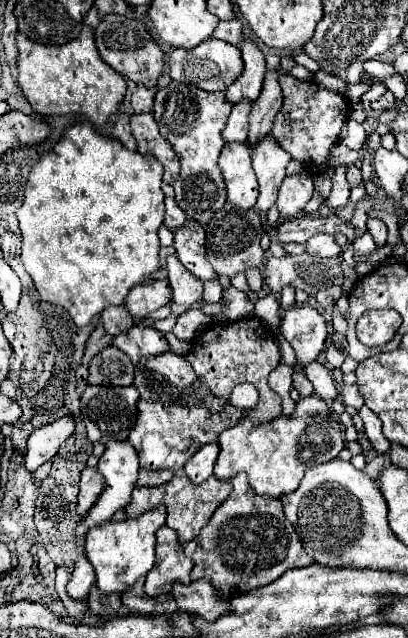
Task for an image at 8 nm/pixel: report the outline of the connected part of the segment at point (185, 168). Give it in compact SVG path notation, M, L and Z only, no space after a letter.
M171 81L167 87L159 87L155 93L153 117L161 129L161 137L167 139L181 163L181 175L173 183L175 201L185 211L185 215L199 225L207 225L215 211L219 211L225 201L225 183L217 167L217 157L223 149L221 129L231 113L231 105L225 101L223 93L207 93L189 83Z

